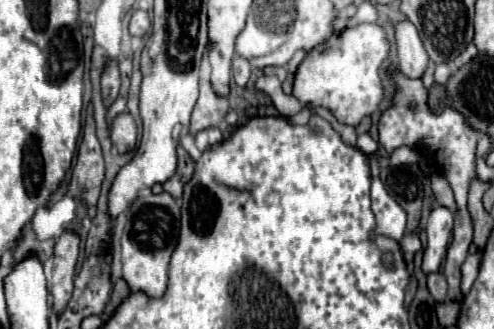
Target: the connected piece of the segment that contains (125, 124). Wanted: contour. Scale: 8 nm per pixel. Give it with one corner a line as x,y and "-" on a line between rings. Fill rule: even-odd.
121,113
115,117
111,125
111,141
119,153
127,153
137,143
137,125
129,113

